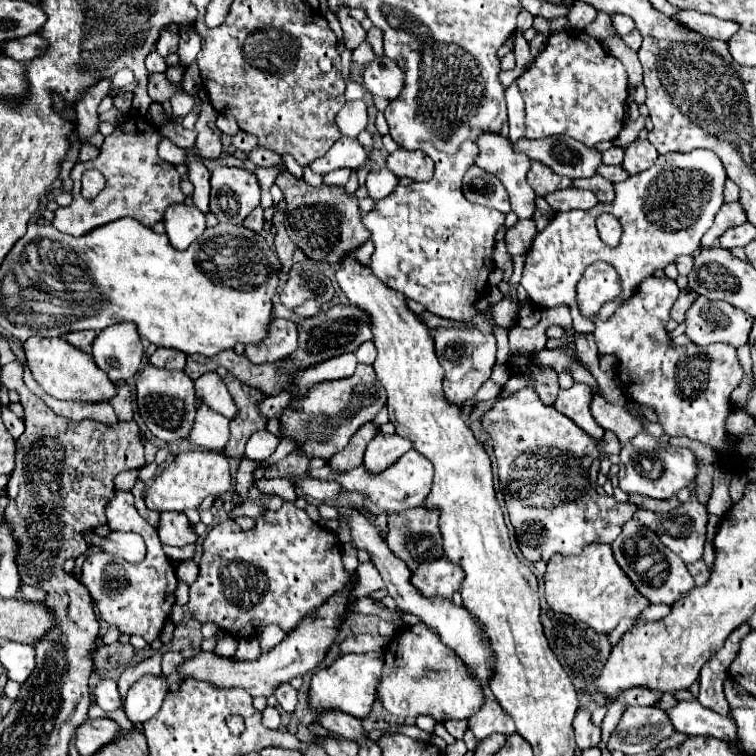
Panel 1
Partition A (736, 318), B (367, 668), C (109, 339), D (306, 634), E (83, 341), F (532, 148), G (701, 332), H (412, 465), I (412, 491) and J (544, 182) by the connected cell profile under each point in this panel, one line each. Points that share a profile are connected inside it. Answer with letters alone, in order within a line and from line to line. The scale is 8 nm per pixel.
A G
B
C
D
E
F
H I
J

